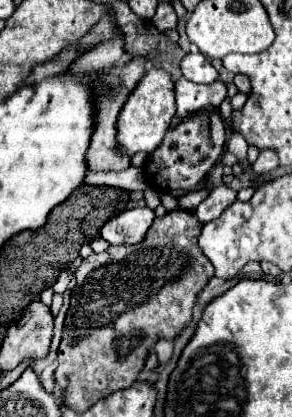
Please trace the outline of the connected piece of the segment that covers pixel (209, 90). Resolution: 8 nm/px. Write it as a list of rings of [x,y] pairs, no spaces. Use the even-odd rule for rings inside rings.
[[[179,78],[175,82],[177,90],[177,118],[185,120],[203,108],[219,108],[223,100],[227,98],[227,88],[221,80],[215,80],[213,84],[195,84],[185,78]]]

